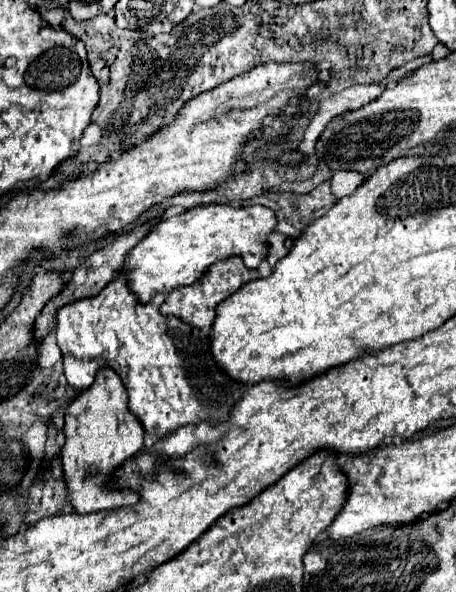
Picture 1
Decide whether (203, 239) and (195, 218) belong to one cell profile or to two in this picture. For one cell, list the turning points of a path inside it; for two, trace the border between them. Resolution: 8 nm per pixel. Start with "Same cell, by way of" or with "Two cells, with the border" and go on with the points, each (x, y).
Same cell, by way of (195, 229)

